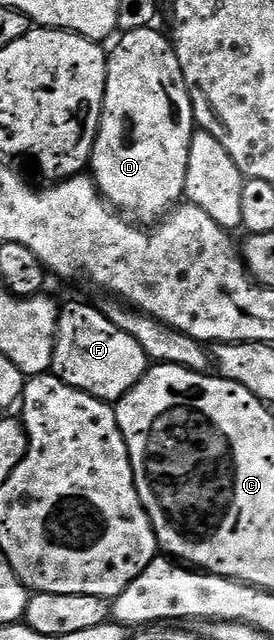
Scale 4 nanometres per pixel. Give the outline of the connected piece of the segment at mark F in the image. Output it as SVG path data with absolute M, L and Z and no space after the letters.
M71 303L60 310L50 374L65 380L73 389L81 389L104 403L114 405L137 385L137 381L141 381L148 366L145 349L141 349L129 333L117 329L113 321L100 313L98 306Z

